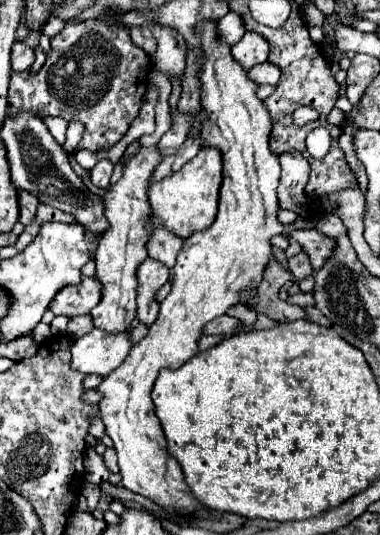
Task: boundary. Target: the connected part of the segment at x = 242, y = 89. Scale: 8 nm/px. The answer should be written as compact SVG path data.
M201 20L193 28L193 34L199 38L201 50L197 58L201 106L205 112L205 120L201 122L201 148L219 148L223 158L219 214L207 230L185 240L173 268L173 290L161 302L157 320L125 364L105 376L97 392L103 396L99 406L101 420L107 428L105 432L113 440L119 456L121 484L135 494L155 500L167 512L211 518L189 492L177 460L165 450L165 436L151 400L157 372L161 366L179 368L193 358L199 352L199 338L203 336L205 324L223 316L231 306L243 304L243 290L259 288L273 258L271 238L275 234L314 228L317 220L305 213L293 224L283 225L277 220L277 178L281 166L269 146L273 120L265 102L257 98L259 84L253 82L249 72L233 58L231 44L219 38L217 20Z

